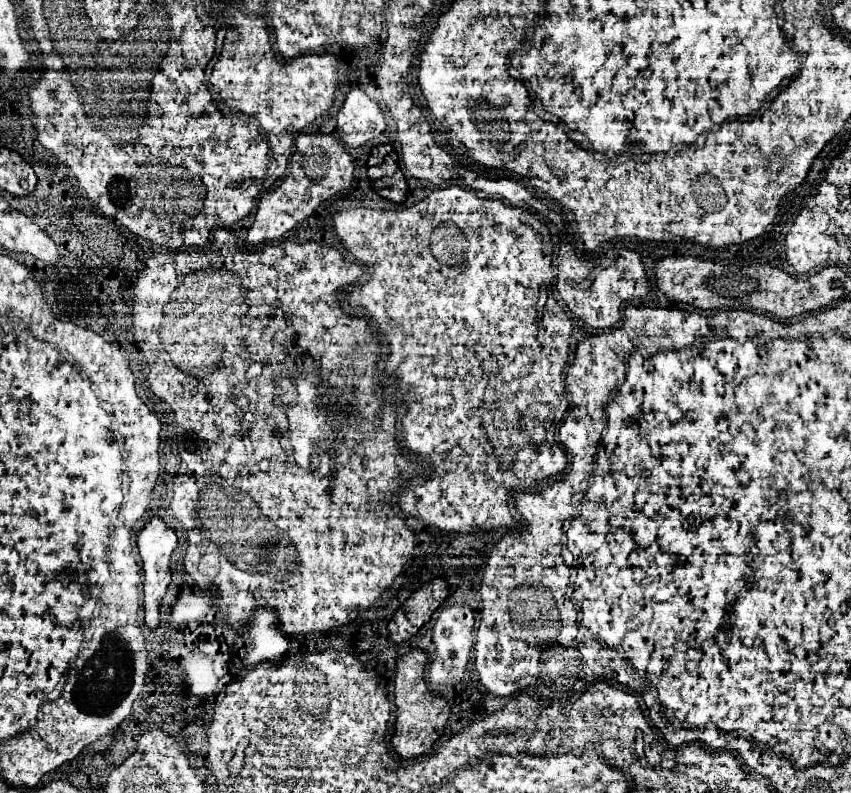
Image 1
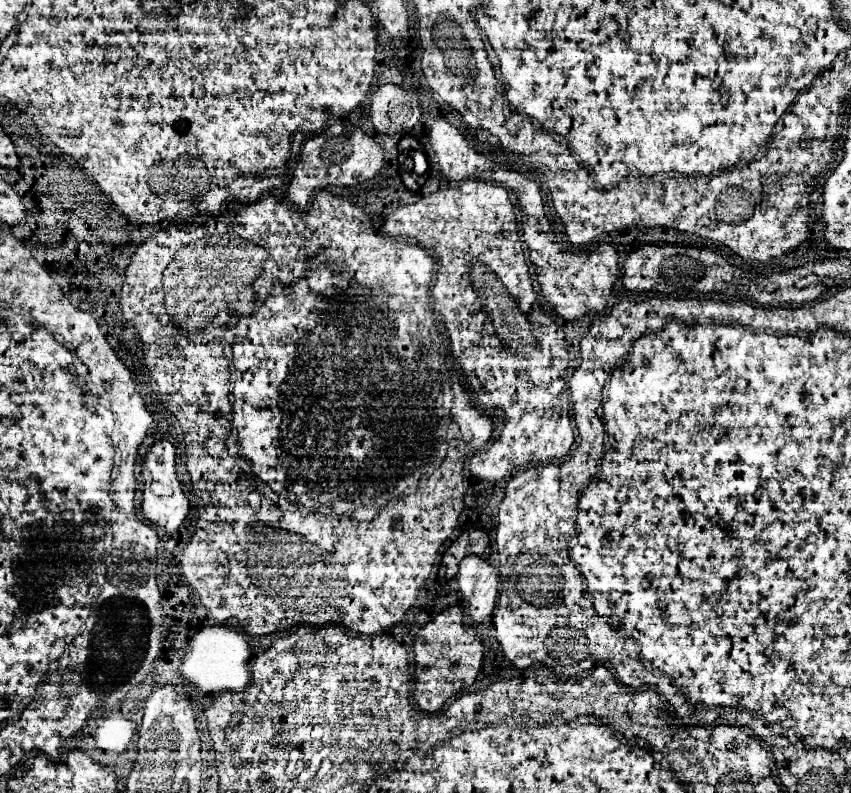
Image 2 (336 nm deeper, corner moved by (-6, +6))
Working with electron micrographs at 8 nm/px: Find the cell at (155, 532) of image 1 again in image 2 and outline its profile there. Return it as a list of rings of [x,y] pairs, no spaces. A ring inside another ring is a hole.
[[[156,440],[152,448],[146,454],[146,460],[142,462],[142,480],[144,480],[144,502],[142,510],[144,516],[158,528],[166,532],[174,532],[180,528],[184,518],[188,516],[188,500],[182,494],[180,482],[176,478],[174,470],[174,446],[168,440]]]

